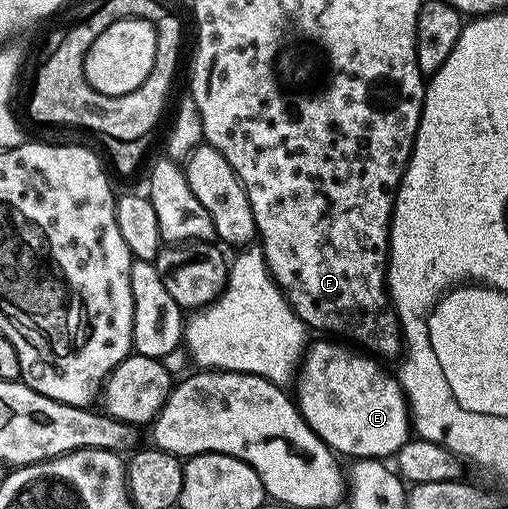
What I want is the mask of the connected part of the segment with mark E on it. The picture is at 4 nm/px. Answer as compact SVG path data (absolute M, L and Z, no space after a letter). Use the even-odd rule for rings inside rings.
M328 338L316 339L307 345L294 377L294 399L304 421L318 434L318 438L322 438L322 442L326 442L328 447L341 457L395 457L398 449L410 438L410 409L407 400L404 399L404 390L400 387L399 379L395 375L387 376L375 364L377 361L363 351L353 350L351 347L343 348L340 345L343 343L333 342Z

